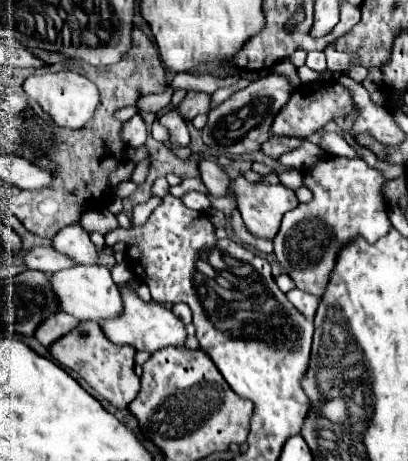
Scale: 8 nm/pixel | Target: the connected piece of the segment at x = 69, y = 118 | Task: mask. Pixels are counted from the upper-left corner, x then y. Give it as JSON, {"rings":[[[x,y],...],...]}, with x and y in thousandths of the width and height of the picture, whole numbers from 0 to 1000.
{"rings":[[[176,154],[74,163],[59,176],[59,197],[74,215],[88,215],[103,228],[103,236],[113,245],[123,245],[123,254],[142,271],[172,275],[172,280],[206,280],[221,267],[221,258],[230,254],[235,228],[245,219],[240,189],[221,171],[211,171],[206,163],[191,163],[191,158],[176,158]]]}

